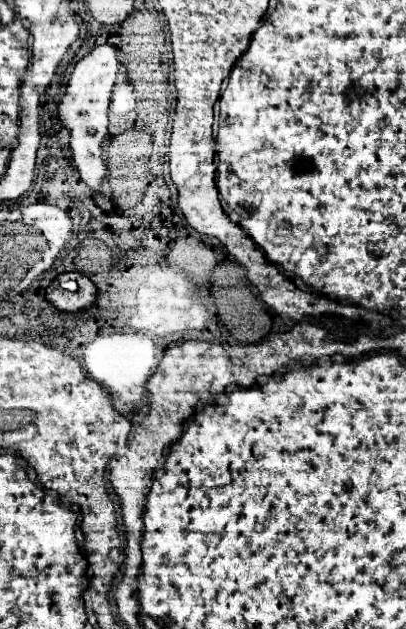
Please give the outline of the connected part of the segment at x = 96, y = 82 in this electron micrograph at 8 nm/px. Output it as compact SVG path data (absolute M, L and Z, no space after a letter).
M100 45L92 49L86 57L82 57L76 63L72 79L68 81L66 93L58 105L58 119L70 131L70 149L74 163L80 171L82 181L92 189L100 189L106 175L106 165L102 159L102 139L108 135L108 103L116 73L116 49L112 45Z

